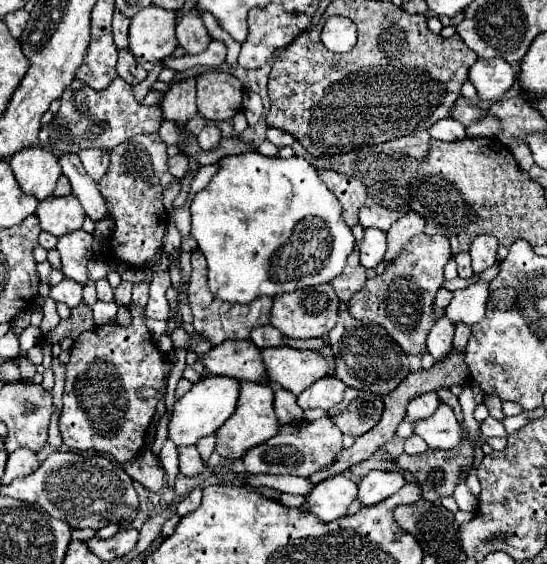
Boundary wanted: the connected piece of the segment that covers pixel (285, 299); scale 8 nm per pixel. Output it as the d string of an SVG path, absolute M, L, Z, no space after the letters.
M329 284L309 286L307 290L295 290L279 294L273 298L271 326L275 326L283 336L289 338L325 338L337 322L339 298Z

